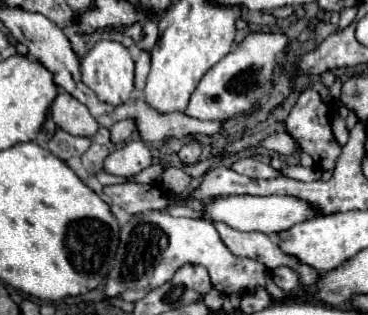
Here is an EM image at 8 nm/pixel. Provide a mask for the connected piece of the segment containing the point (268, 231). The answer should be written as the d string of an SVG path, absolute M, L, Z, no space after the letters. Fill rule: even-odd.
M279 195L217 197L211 203L207 203L203 211L205 211L207 221L223 221L223 223L227 223L229 227L233 227L237 231L259 231L259 233L265 233L265 235L273 235L273 233L289 229L289 227L293 227L301 221L309 221L309 219L315 219L315 217L323 215L313 205L307 205L307 201L299 201L297 197L279 197Z

